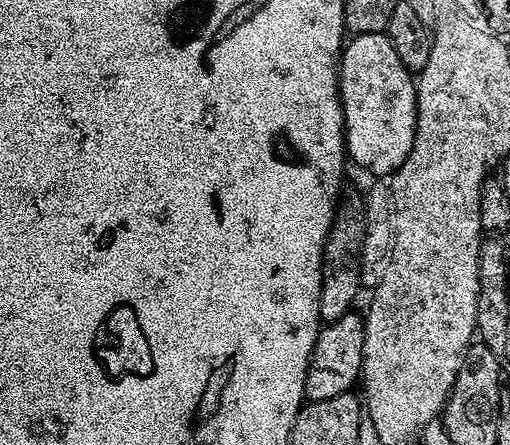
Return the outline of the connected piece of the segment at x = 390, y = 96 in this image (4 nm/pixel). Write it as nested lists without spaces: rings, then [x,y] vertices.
[[[375,32],[374,34],[362,34],[361,36],[353,35],[344,45],[344,51],[340,54],[340,101],[344,107],[344,146],[346,156],[349,161],[352,160],[360,168],[365,168],[368,172],[373,172],[376,178],[391,177],[393,172],[406,162],[410,150],[414,146],[416,137],[416,80],[413,73],[408,71],[408,67],[398,58],[398,50],[394,50],[394,42],[384,32]]]

